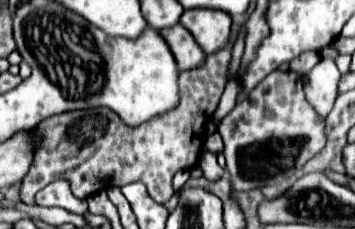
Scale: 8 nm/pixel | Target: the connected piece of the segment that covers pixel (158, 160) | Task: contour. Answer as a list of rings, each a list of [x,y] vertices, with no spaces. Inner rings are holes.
[[[233,23],[231,43],[215,55],[205,55],[203,67],[179,73],[177,107],[141,123],[139,127],[127,127],[119,115],[107,107],[69,111],[41,121],[37,127],[41,141],[35,151],[31,171],[25,175],[21,185],[23,203],[35,205],[35,193],[55,179],[67,179],[77,199],[87,199],[93,191],[101,191],[111,185],[123,187],[133,181],[143,181],[157,203],[167,203],[173,195],[173,175],[181,169],[193,169],[199,163],[203,127],[209,121],[209,111],[215,111],[225,83],[229,81],[231,49],[241,25],[243,23]]]

